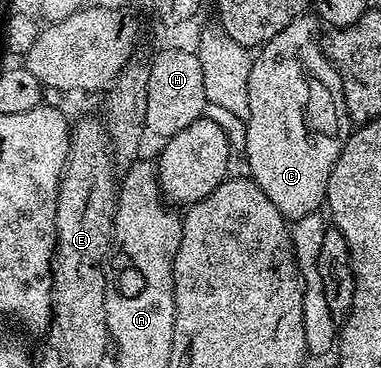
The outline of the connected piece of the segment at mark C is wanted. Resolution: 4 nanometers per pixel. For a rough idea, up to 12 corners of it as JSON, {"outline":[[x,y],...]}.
{"outline":[[319,19],[248,75],[248,174],[283,218],[323,209],[352,133]]}

